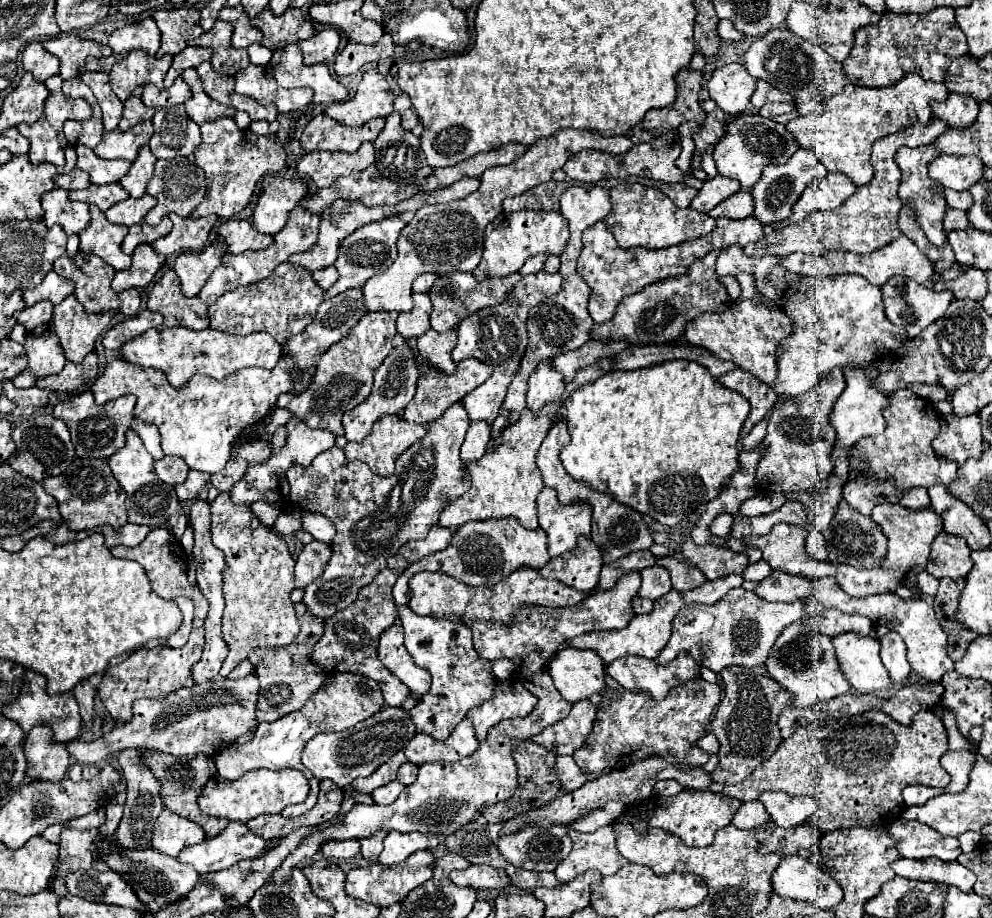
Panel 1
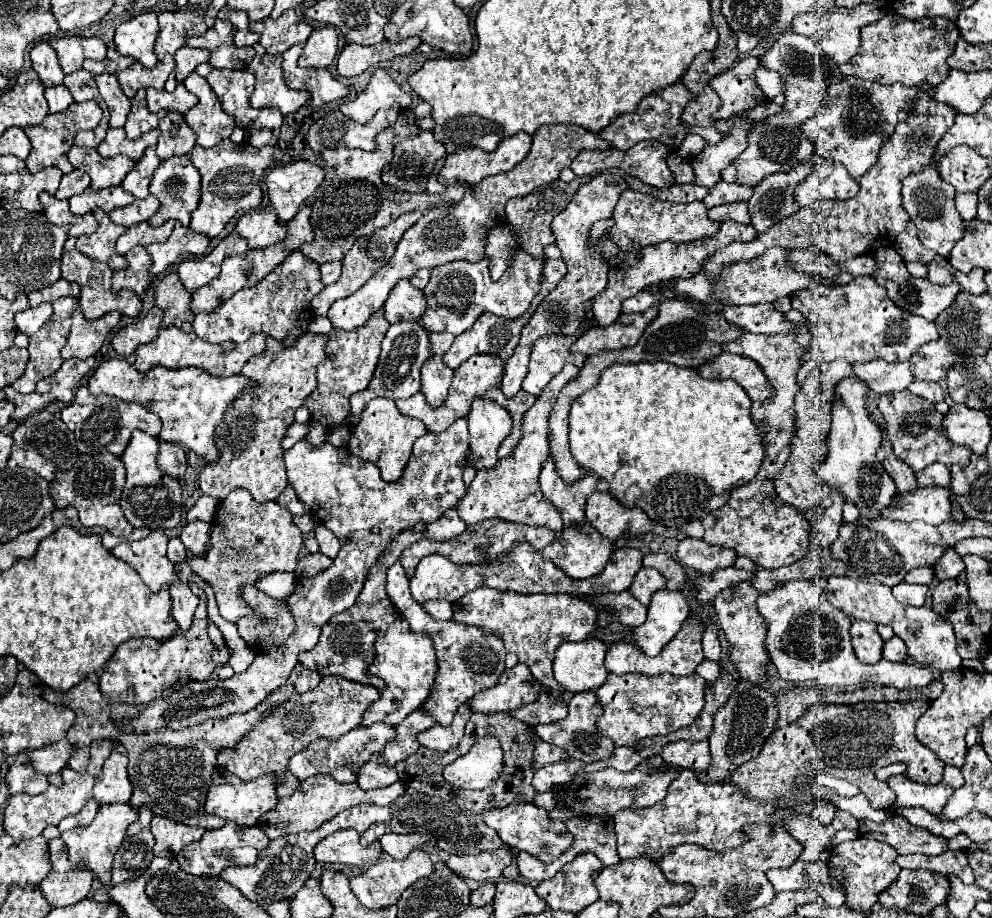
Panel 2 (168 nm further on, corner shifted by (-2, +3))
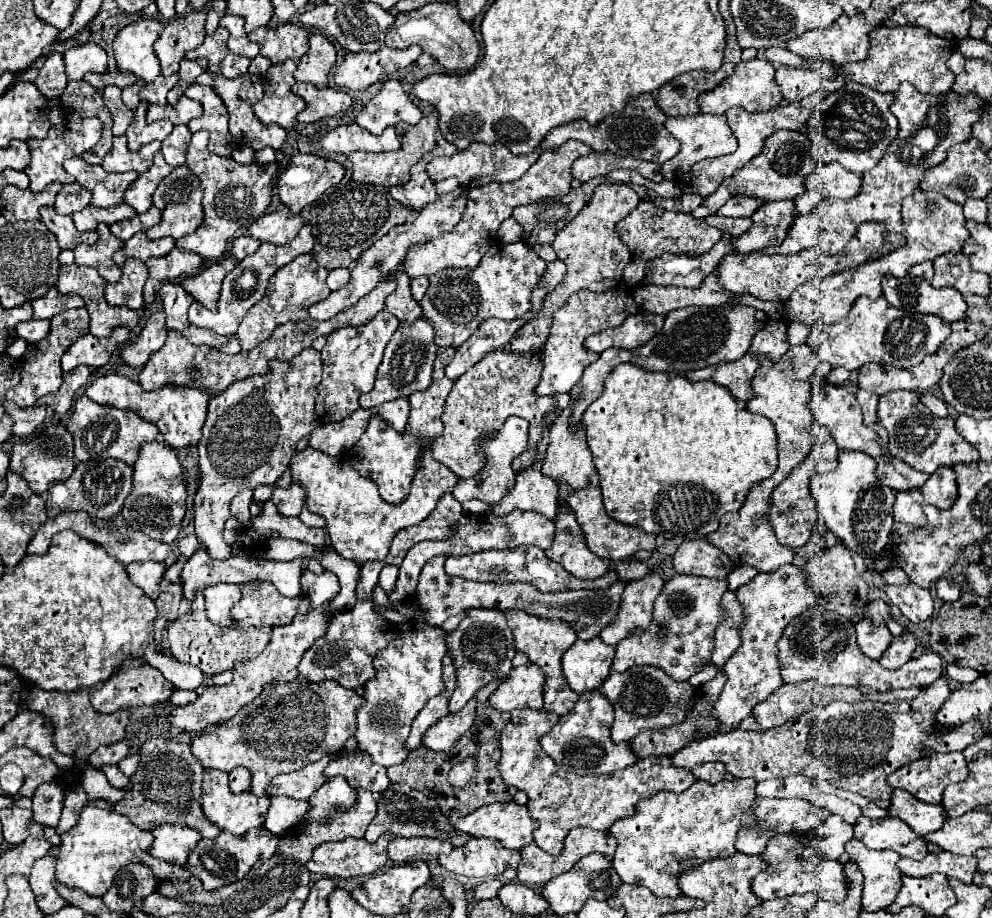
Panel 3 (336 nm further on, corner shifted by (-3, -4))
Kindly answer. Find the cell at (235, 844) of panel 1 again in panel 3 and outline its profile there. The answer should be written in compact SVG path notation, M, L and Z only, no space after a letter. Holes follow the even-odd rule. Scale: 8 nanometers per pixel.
M258 827L254 831L248 831L246 835L230 835L230 833L222 831L214 839L200 839L198 845L194 847L194 851L190 853L184 869L190 875L198 877L202 881L204 889L212 891L212 889L218 889L218 887L244 879L244 875L252 869L252 865L256 861L270 859L276 853L276 845L278 845L278 837L272 835L266 827Z

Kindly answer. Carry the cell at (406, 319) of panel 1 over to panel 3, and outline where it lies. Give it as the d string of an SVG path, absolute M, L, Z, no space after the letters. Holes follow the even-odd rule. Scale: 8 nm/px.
M396 273L394 279L396 279L398 287L392 295L386 297L386 309L394 317L398 317L398 321L414 323L416 319L420 319L422 307L410 293L410 277L406 273Z

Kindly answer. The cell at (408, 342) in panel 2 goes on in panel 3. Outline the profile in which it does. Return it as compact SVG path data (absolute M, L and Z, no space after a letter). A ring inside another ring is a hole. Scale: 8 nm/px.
M420 317L414 323L402 323L402 327L392 335L384 359L378 367L376 385L370 393L360 395L360 407L362 409L374 409L386 401L394 401L398 397L410 397L416 391L422 391L430 385L432 373L434 373L434 357L436 357L436 343L434 343L434 329L432 323L424 317Z

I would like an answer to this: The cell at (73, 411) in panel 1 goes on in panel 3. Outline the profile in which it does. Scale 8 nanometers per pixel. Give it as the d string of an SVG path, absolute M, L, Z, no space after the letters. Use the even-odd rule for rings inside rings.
M80 395L76 399L74 413L70 415L70 419L66 423L66 429L74 437L78 461L112 457L112 459L120 459L128 465L134 465L140 443L148 443L158 437L158 427L154 427L154 423L136 415L136 411L118 409L118 407L110 407L110 405L98 405L92 399L88 399L86 395Z

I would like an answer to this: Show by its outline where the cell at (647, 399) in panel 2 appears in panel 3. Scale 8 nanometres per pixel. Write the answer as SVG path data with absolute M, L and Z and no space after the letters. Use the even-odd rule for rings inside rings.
M632 363L614 367L604 383L604 393L584 411L582 427L600 475L608 515L666 539L696 539L716 531L720 515L738 511L750 487L770 477L778 465L774 425L762 415L740 409L726 387L714 381L690 383L678 375L648 373Z

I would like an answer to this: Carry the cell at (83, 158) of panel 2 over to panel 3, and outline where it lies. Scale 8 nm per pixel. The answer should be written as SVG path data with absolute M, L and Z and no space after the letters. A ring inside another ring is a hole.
M72 157L64 163L64 169L74 175L74 179L92 191L94 207L112 207L122 203L126 187L138 177L136 171L108 173L100 165L84 163L82 157Z

